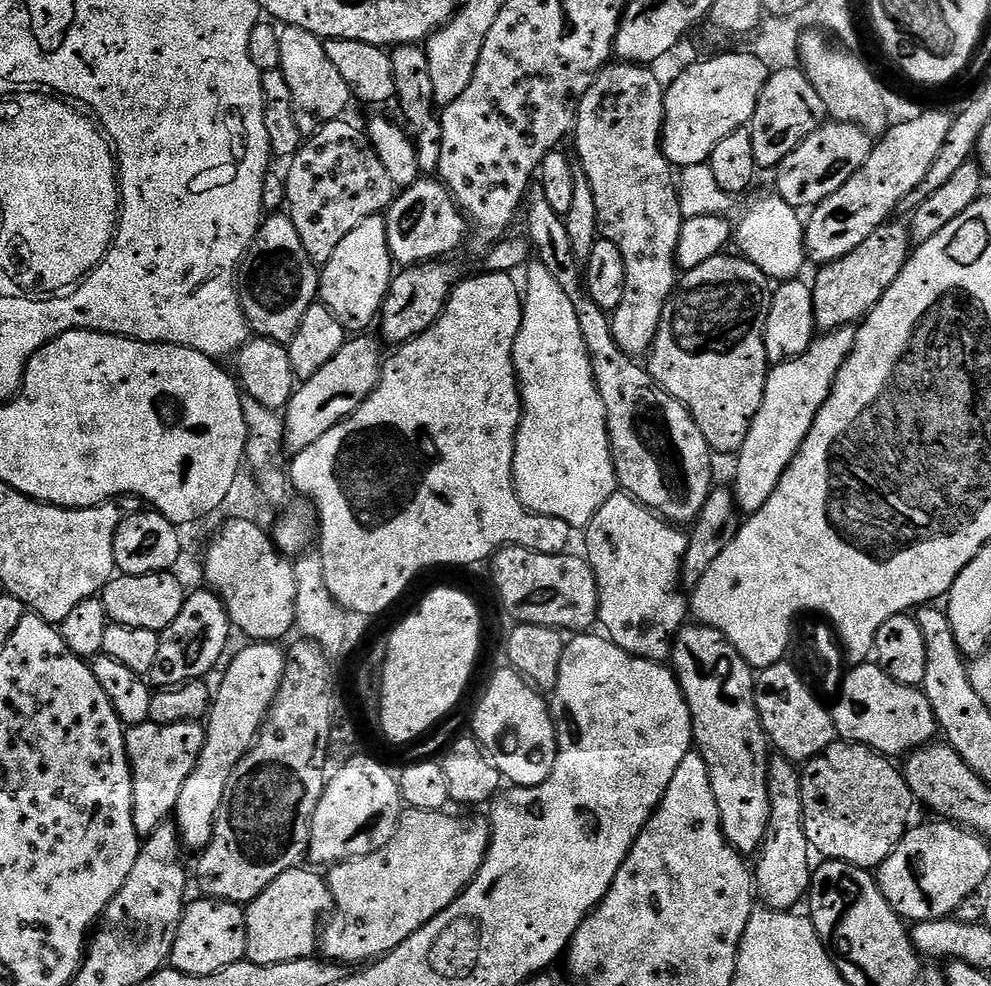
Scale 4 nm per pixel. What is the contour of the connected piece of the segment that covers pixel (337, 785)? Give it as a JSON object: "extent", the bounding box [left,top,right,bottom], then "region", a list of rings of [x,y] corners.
{"extent":[308,754,402,866],"region":[[[367,754],[355,756],[345,764],[335,769],[337,772],[327,777],[324,793],[314,810],[312,829],[310,830],[310,842],[308,843],[308,856],[311,863],[331,866],[341,864],[354,858],[362,858],[382,850],[394,838],[394,830],[400,821],[402,801],[400,799],[400,786],[394,772],[391,772],[384,764],[371,760]]]}

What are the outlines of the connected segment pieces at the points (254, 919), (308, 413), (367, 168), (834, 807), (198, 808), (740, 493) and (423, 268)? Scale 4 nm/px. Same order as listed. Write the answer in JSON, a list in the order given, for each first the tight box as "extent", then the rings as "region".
[{"extent":[246,866,332,966],"region":[[[297,866],[278,874],[258,898],[246,905],[247,963],[270,966],[309,959],[318,948],[318,925],[332,910],[332,891],[327,879],[311,867]]]},{"extent":[282,334,382,454],"region":[[[356,334],[345,339],[342,350],[314,374],[314,378],[303,381],[293,392],[287,408],[282,412],[282,423],[284,425],[284,446],[289,453],[295,454],[306,450],[306,446],[314,446],[326,430],[334,430],[338,422],[342,422],[370,394],[375,390],[380,381],[380,369],[382,367],[382,355],[380,356],[379,339],[371,340],[368,334]]]},{"extent":[286,118,398,266],"region":[[[348,118],[332,120],[301,143],[286,171],[286,215],[294,222],[306,254],[317,266],[330,262],[338,242],[366,218],[387,213],[398,190],[386,175],[386,166],[368,140],[363,127],[355,128]]]},{"extent":[802,742,914,869],"region":[[[833,742],[820,756],[803,765],[802,810],[804,829],[809,845],[821,852],[821,857],[841,860],[856,868],[879,869],[886,857],[900,844],[900,839],[910,827],[914,797],[904,780],[903,771],[896,768],[891,759],[885,758],[871,748],[863,748],[851,742]]]},{"extent":[174,642,285,850],"region":[[[252,642],[247,646],[249,648],[242,649],[232,661],[227,661],[228,669],[220,685],[215,685],[212,707],[206,717],[202,754],[198,754],[198,766],[194,766],[190,778],[186,778],[186,786],[182,786],[182,794],[178,794],[174,823],[185,849],[203,850],[210,842],[230,774],[234,774],[234,766],[238,766],[241,758],[256,743],[256,735],[268,717],[282,682],[285,649],[280,649],[281,645],[276,642]]]},{"extent":[734,327,855,513],"region":[[[855,327],[836,328],[833,332],[817,335],[798,358],[775,365],[769,371],[762,406],[758,414],[754,414],[750,434],[746,434],[746,442],[742,442],[735,457],[734,491],[736,507],[741,513],[762,510],[770,494],[774,494],[782,474],[786,474],[790,462],[794,462],[802,442],[806,442],[806,434],[810,434],[810,426],[814,426],[818,410],[822,410],[826,398],[830,398],[838,370],[842,370],[846,358],[852,353],[855,341]]]},{"extent":[378,260,462,346],"region":[[[452,260],[429,261],[426,264],[411,265],[401,269],[392,280],[392,287],[389,289],[387,298],[381,308],[381,315],[378,320],[378,329],[382,334],[381,339],[392,346],[399,346],[403,343],[420,336],[437,321],[438,317],[444,312],[448,302],[449,294],[455,288],[457,282],[461,279],[462,273],[458,265],[452,263]]]}]

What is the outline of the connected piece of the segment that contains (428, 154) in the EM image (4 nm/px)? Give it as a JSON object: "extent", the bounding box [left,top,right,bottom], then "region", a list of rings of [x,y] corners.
{"extent":[390,44,442,174],"region":[[[402,44],[390,52],[394,70],[395,103],[400,103],[400,112],[408,119],[407,127],[414,137],[418,166],[421,173],[432,174],[439,169],[442,158],[442,130],[438,119],[438,105],[432,99],[432,79],[428,53],[420,44]]]}

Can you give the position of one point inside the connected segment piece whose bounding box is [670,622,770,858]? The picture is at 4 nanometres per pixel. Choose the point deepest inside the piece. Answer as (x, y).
(719, 686)

